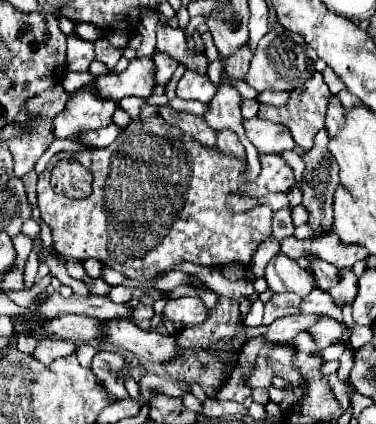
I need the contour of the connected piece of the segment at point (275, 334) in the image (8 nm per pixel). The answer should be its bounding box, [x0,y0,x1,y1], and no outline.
[249,314,323,342]

